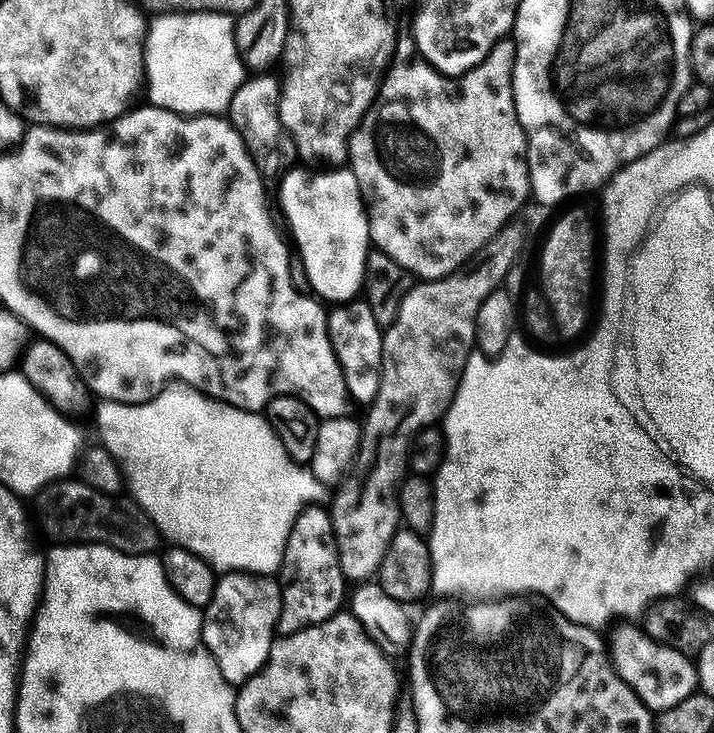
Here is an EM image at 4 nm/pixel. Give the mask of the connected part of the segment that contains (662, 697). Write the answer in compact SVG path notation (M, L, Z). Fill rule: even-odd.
M640 626L613 630L610 663L649 710L678 706L682 698L698 688L695 663L677 648L671 648L667 642L649 636Z

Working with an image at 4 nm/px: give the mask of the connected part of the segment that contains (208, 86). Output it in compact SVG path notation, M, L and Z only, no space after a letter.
M169 12L147 25L145 41L146 92L153 105L185 116L227 113L228 103L246 79L246 69L236 49L231 15L222 12Z

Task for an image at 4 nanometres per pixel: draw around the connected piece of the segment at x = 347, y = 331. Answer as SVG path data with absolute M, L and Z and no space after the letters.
M353 298L335 305L336 309L328 312L328 337L332 343L334 354L340 363L344 381L348 387L348 395L361 406L372 403L378 394L380 385L380 367L382 366L382 346L384 337L382 330L374 322L374 314L363 299Z

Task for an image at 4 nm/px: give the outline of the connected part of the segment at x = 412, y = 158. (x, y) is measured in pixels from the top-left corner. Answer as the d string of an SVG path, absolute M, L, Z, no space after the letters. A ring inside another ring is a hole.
M487 57L482 63L471 68L462 76L455 78L451 76L441 76L431 64L426 68L408 68L408 72L424 72L428 80L432 81L432 92L416 92L416 96L408 96L408 100L400 100L400 84L392 84L392 92L380 92L384 96L384 112L380 112L380 120L372 120L372 115L368 112L360 125L356 127L353 136L356 137L356 148L364 148L364 152L348 152L350 161L350 171L360 187L360 197L364 199L364 211L368 214L368 234L371 243L381 252L385 252L398 266L404 269L405 273L412 272L421 281L437 280L443 276L448 276L456 269L464 267L469 260L473 259L486 245L488 241L495 238L498 233L506 227L513 219L511 217L524 204L524 199L529 199L530 185L528 183L528 139L524 137L524 127L520 124L520 119L516 113L516 103L514 102L514 90L512 89L512 75L514 74L514 62L511 60L490 60Z

